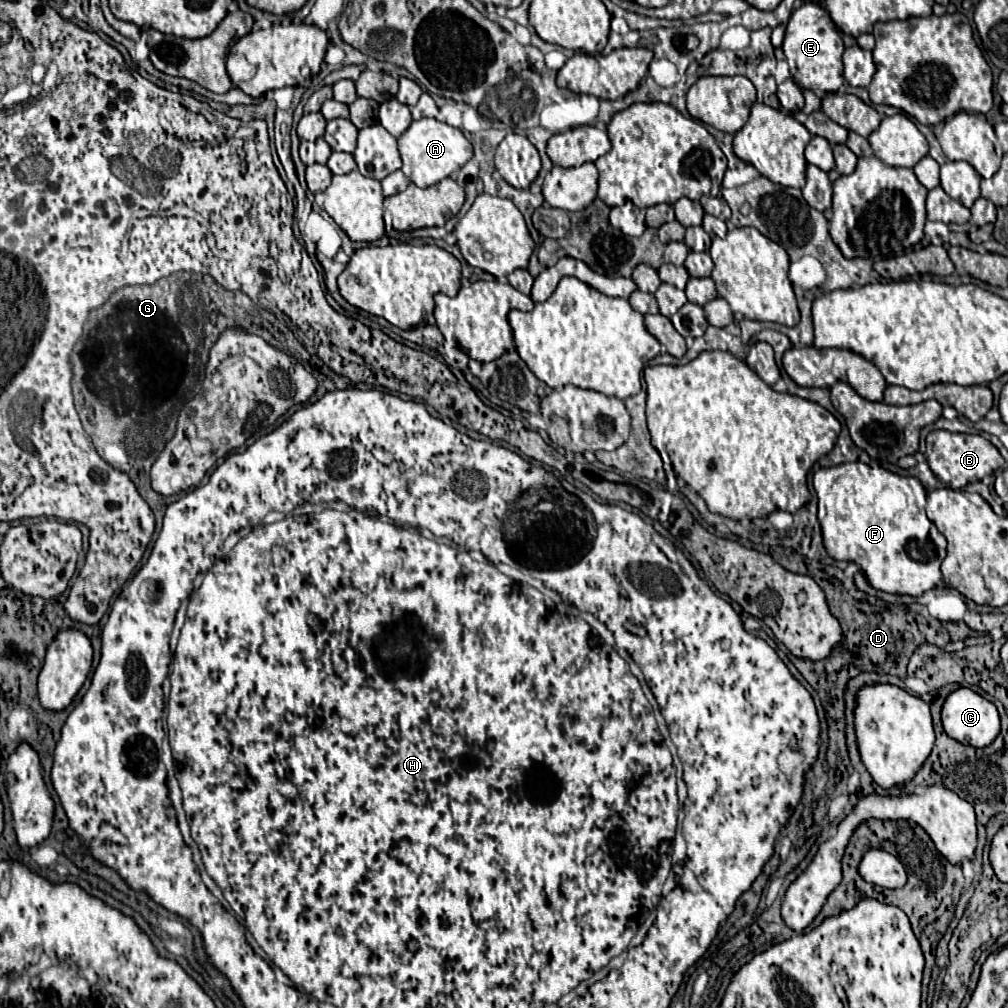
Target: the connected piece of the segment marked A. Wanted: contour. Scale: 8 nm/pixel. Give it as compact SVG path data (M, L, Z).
M437 119L413 121L397 141L399 141L401 159L403 159L401 171L405 173L405 177L409 181L413 181L421 189L431 187L431 185L439 183L441 179L449 177L453 171L463 167L473 155L473 145L463 135L463 131L459 131L457 127L451 127L447 123L441 123Z

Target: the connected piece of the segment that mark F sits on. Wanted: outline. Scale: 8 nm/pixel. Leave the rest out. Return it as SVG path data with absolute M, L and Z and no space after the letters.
M878 460L870 463L855 461L833 467L823 467L813 475L813 487L819 499L819 523L827 553L837 561L851 561L861 567L867 583L891 595L923 595L935 589L941 575L941 561L947 555L947 541L925 515L925 489L915 477L901 477L879 466Z

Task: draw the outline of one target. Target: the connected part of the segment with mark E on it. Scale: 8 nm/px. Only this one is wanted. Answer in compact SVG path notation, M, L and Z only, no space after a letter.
M807 1L791 13L785 29L783 51L791 69L791 77L803 89L823 95L823 93L835 93L843 85L843 63L841 63L843 41L835 29L835 23L821 5Z

